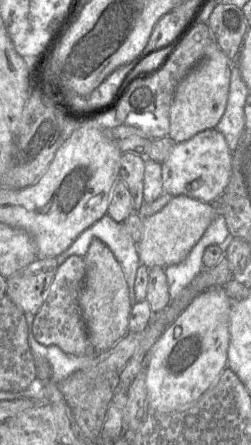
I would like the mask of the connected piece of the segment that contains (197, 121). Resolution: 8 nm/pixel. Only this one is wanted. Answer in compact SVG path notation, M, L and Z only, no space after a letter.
M212 42L205 49L204 57L178 84L170 107L168 136L176 143L189 140L197 133L217 126L226 109L232 61Z

